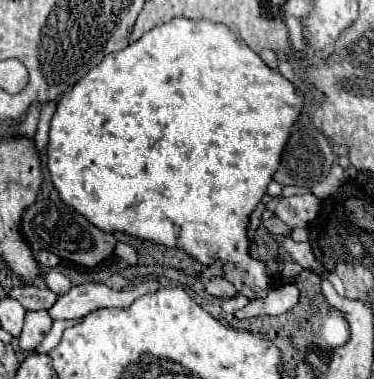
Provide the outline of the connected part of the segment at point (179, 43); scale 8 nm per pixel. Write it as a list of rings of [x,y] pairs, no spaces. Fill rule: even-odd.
[[[172,19],[164,25],[158,25],[144,33],[136,43],[128,45],[126,49],[118,53],[110,53],[104,57],[100,65],[90,69],[74,87],[72,91],[64,93],[58,101],[56,113],[52,117],[48,141],[48,171],[50,179],[60,195],[60,199],[82,213],[92,225],[106,233],[124,231],[128,235],[148,239],[166,247],[182,247],[188,255],[196,257],[202,265],[210,265],[216,261],[216,257],[224,263],[224,273],[230,283],[236,285],[236,289],[250,297],[264,297],[268,291],[274,289],[266,265],[262,261],[250,259],[248,249],[250,241],[246,237],[246,223],[254,207],[262,201],[266,193],[266,185],[270,183],[272,175],[276,173],[280,165],[280,153],[288,141],[290,127],[296,121],[298,113],[302,109],[302,97],[296,93],[294,83],[286,81],[278,71],[270,69],[260,55],[256,55],[242,39],[238,39],[228,27],[220,23],[212,23],[206,19],[192,21],[192,19]]]

